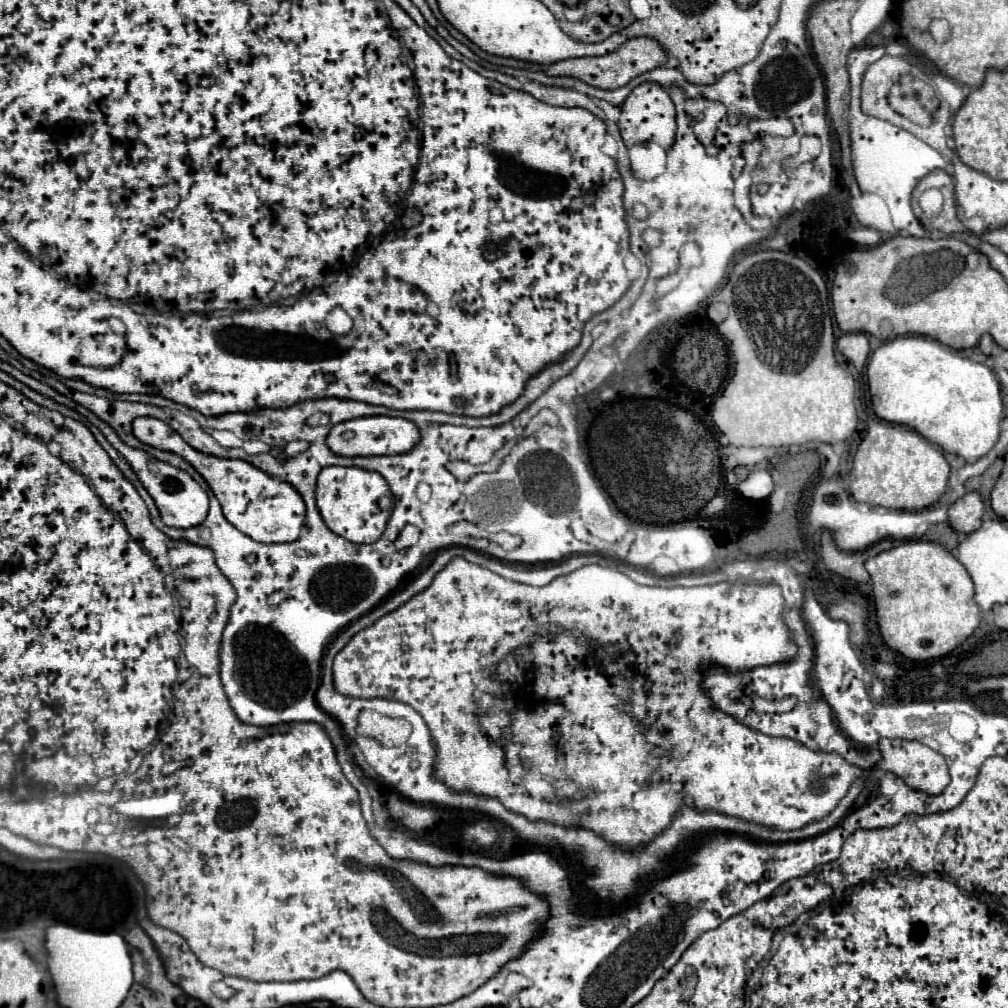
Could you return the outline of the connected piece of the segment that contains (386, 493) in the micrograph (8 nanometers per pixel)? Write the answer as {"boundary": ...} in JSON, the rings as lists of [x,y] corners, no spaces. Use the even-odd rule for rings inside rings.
{"boundary":[[[329,465],[321,469],[316,484],[316,505],[321,511],[327,527],[345,537],[351,543],[373,543],[377,541],[385,525],[393,513],[393,493],[385,481],[385,477],[377,471],[361,469],[361,467],[339,467]]]}

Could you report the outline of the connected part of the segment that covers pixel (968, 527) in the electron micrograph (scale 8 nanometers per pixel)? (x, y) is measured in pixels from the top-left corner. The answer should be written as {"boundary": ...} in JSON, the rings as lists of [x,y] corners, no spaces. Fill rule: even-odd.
{"boundary":[[[971,491],[949,507],[949,523],[955,531],[959,531],[963,535],[973,533],[981,527],[983,509],[985,507],[983,507],[981,495],[977,491]]]}

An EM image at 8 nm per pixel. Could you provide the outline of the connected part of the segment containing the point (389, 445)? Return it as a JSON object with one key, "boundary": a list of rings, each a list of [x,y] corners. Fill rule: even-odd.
{"boundary":[[[373,415],[373,417],[357,417],[351,421],[343,421],[333,425],[327,445],[333,453],[345,455],[345,457],[357,457],[357,455],[401,455],[411,451],[419,443],[421,435],[413,421],[403,417],[385,417],[385,415]],[[347,433],[353,433],[347,437]]]}

